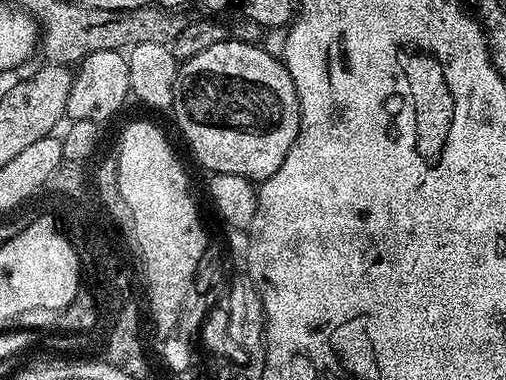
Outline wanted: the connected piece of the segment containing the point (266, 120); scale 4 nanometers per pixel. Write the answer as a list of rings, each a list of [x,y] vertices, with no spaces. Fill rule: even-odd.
[[[229,37],[226,42],[212,46],[210,49],[198,53],[198,57],[190,57],[183,60],[176,68],[176,80],[174,81],[174,101],[172,102],[171,114],[176,114],[176,123],[184,134],[190,150],[196,154],[196,159],[205,167],[205,172],[221,175],[222,173],[234,173],[238,177],[246,177],[253,181],[263,181],[278,173],[278,165],[286,161],[286,153],[290,153],[290,145],[294,145],[294,137],[298,137],[300,128],[300,98],[296,96],[294,81],[290,73],[284,68],[283,62],[276,59],[268,51],[263,51],[263,46],[241,41],[235,37]]]

